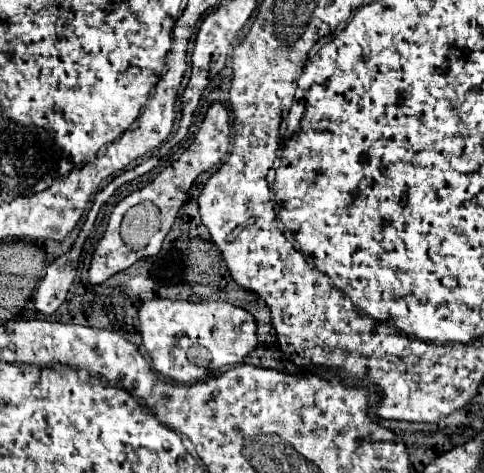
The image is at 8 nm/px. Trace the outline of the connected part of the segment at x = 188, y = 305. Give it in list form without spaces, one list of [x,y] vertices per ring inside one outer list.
[[[149,299],[139,307],[139,329],[153,367],[179,383],[203,381],[221,369],[241,363],[257,347],[255,317],[225,301]]]

